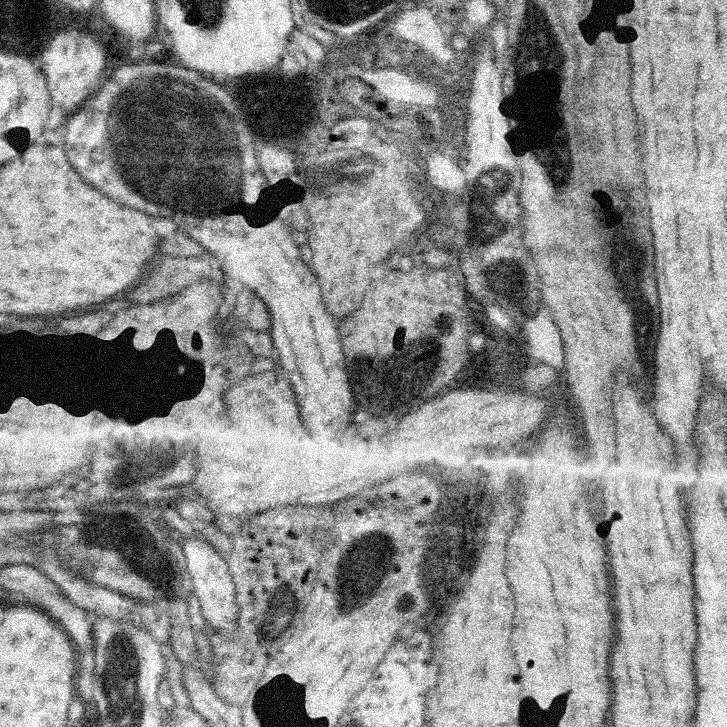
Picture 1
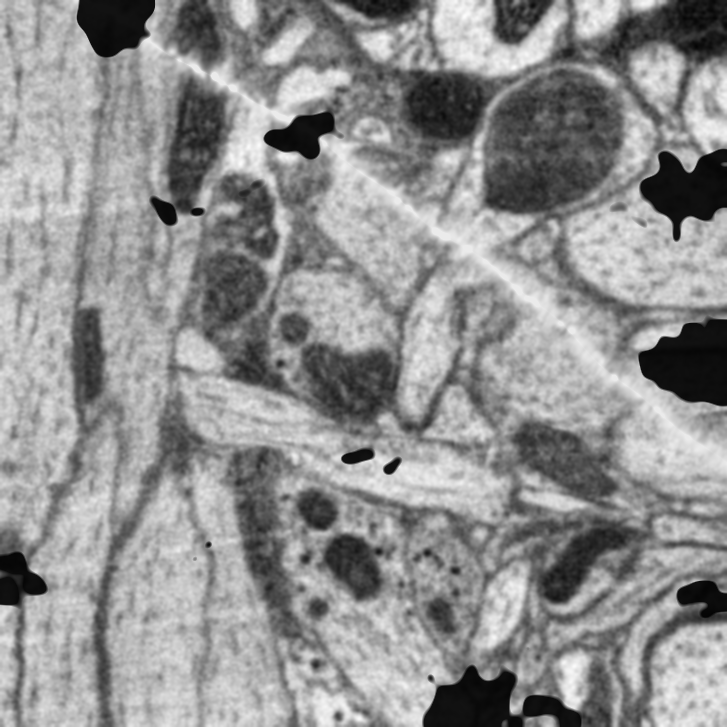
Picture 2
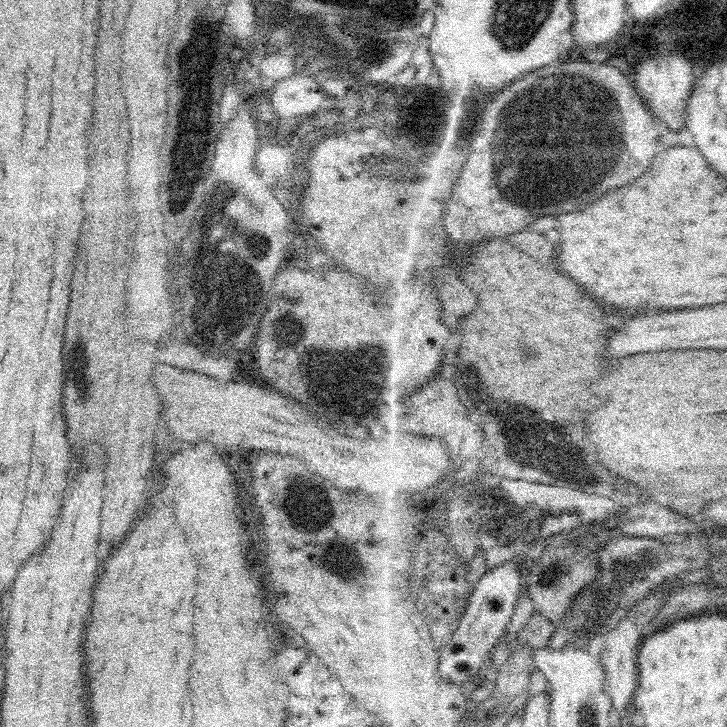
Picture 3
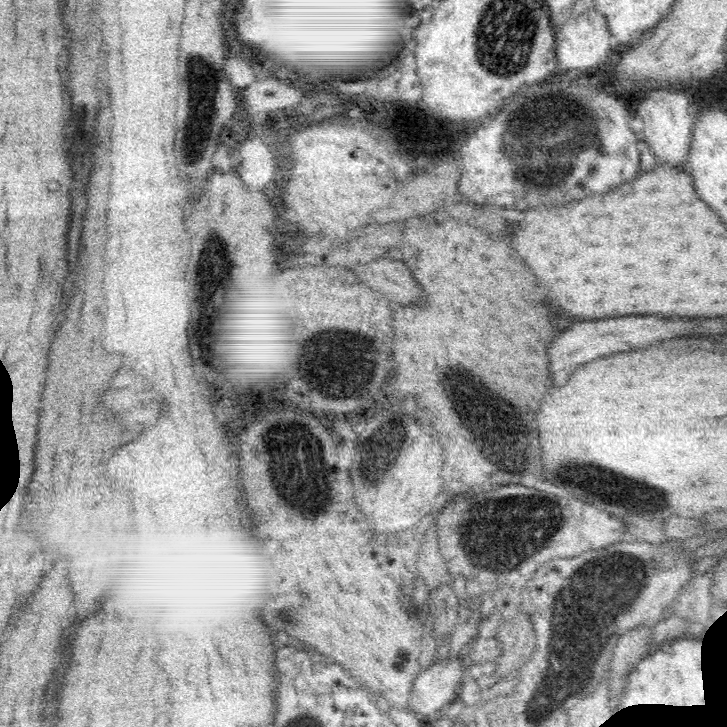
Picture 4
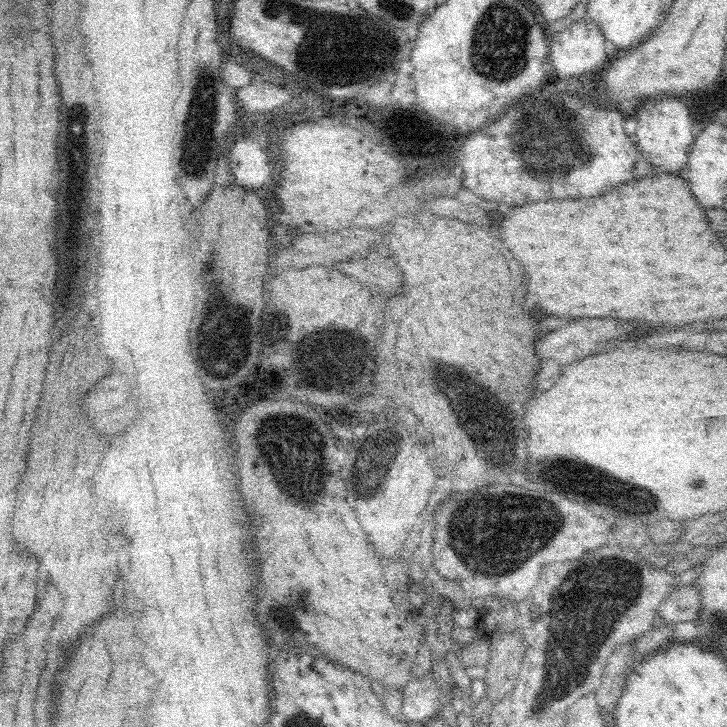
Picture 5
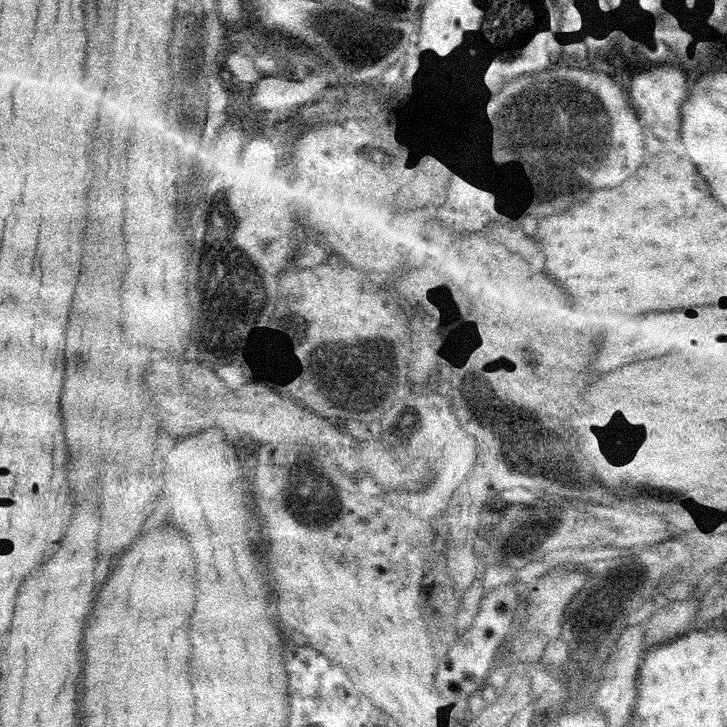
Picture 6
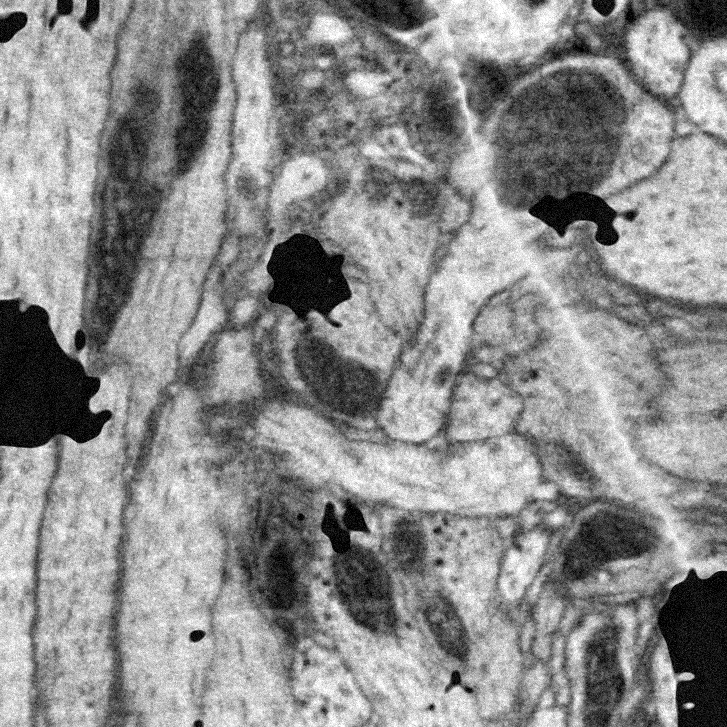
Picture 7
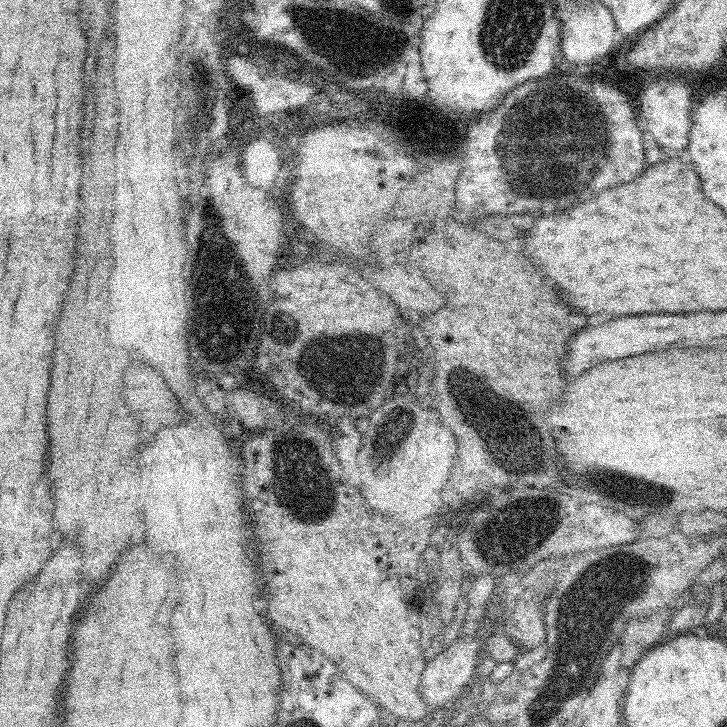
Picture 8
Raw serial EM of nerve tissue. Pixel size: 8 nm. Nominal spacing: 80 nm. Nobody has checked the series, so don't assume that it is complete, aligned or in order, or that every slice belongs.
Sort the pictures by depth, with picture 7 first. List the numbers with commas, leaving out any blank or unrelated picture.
7, 1, 2, 3, 6, 8, 4, 5

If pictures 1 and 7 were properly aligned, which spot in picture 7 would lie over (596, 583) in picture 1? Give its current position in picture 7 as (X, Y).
(125, 590)

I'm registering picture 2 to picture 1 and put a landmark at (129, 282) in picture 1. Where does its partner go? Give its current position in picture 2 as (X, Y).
(599, 278)

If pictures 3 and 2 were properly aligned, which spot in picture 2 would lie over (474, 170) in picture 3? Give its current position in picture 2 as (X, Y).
(468, 171)

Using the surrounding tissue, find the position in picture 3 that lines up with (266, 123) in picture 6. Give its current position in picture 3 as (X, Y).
(272, 130)

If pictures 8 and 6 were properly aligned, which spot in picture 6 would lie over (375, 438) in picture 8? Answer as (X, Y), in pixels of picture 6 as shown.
(382, 441)

